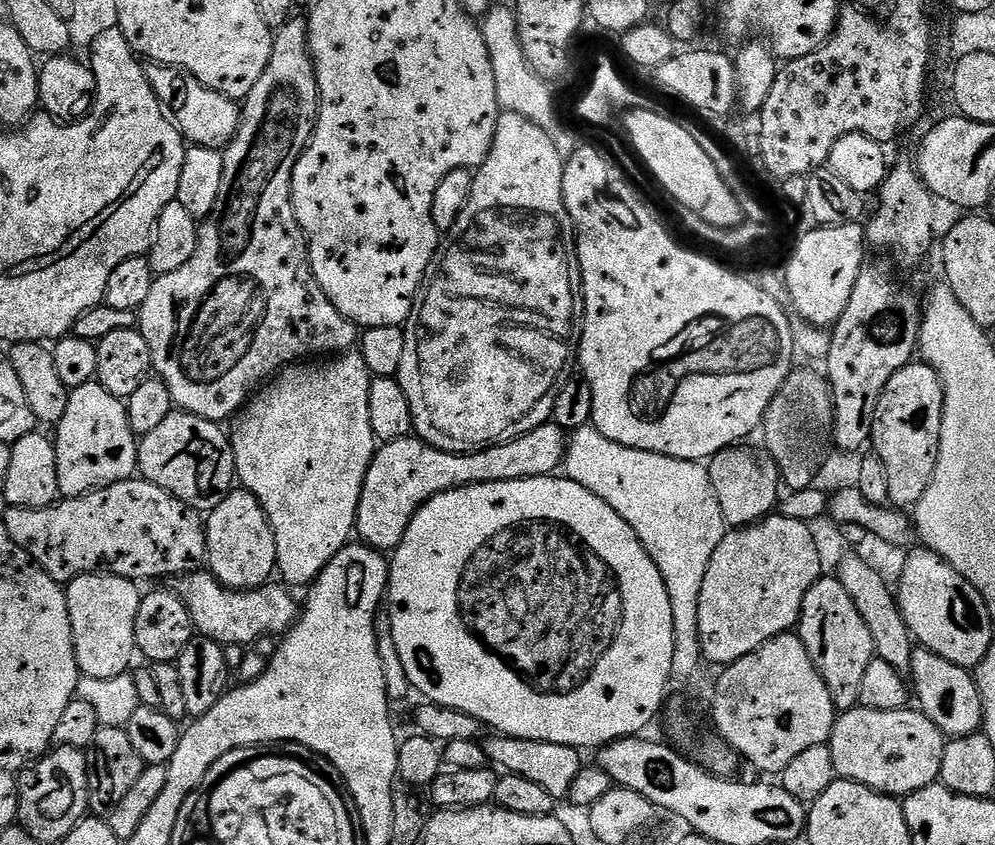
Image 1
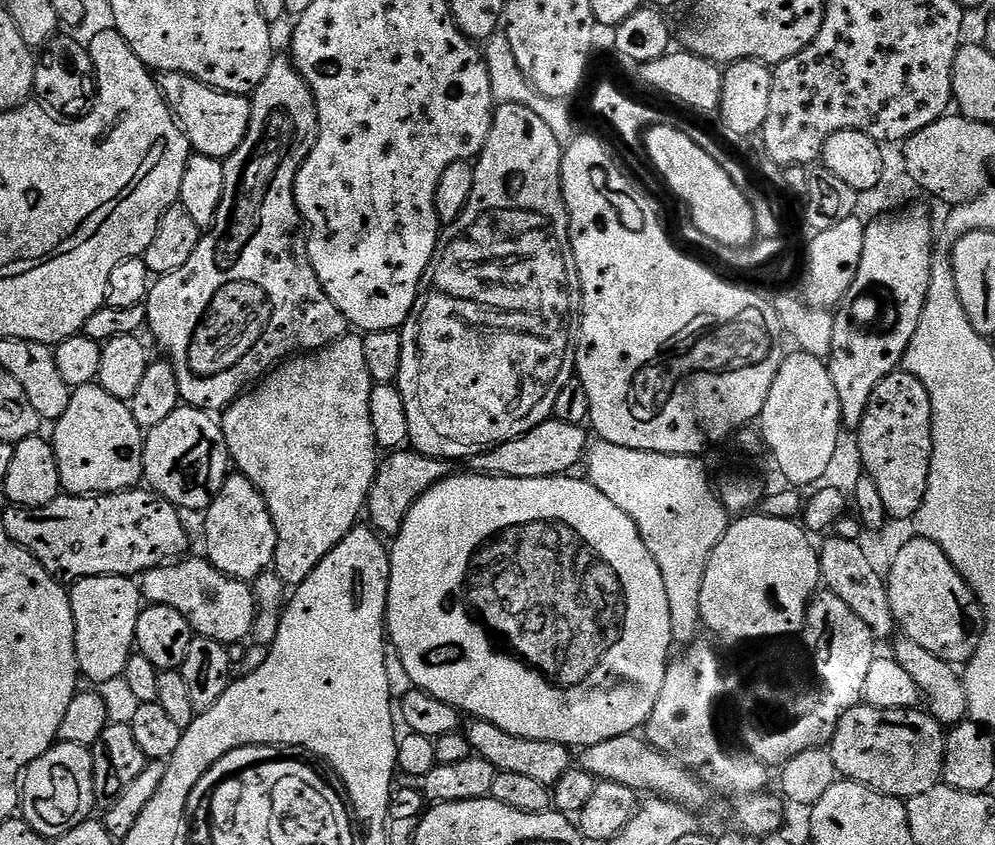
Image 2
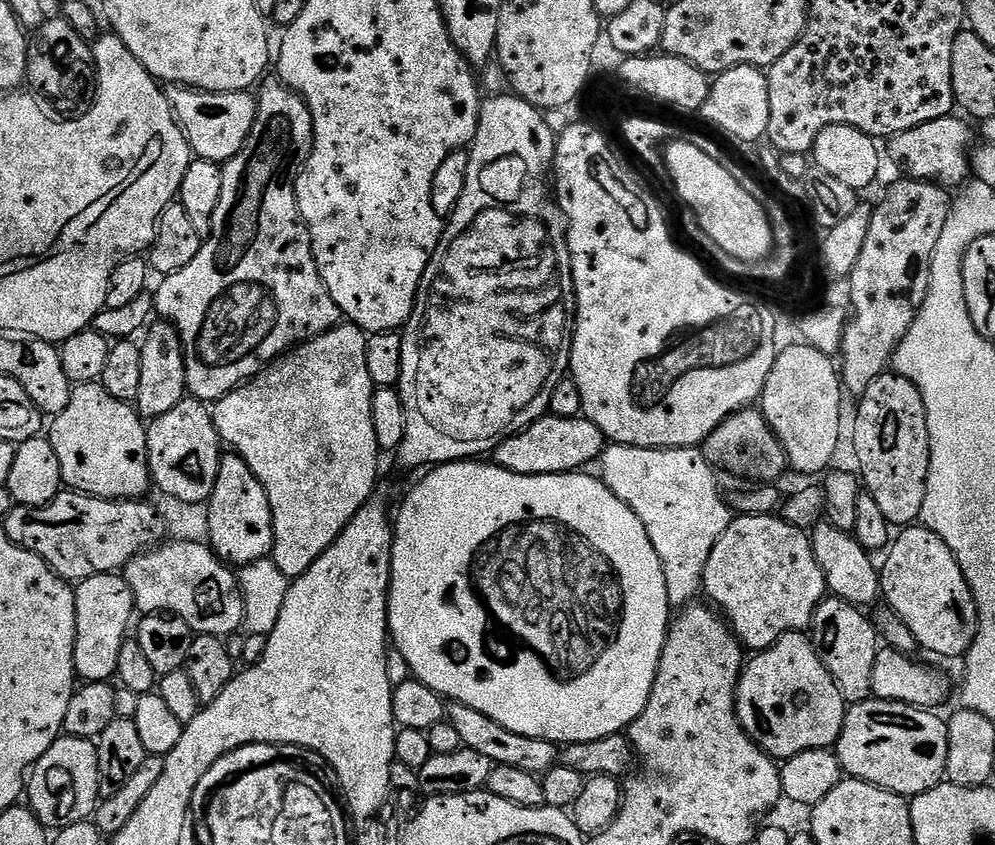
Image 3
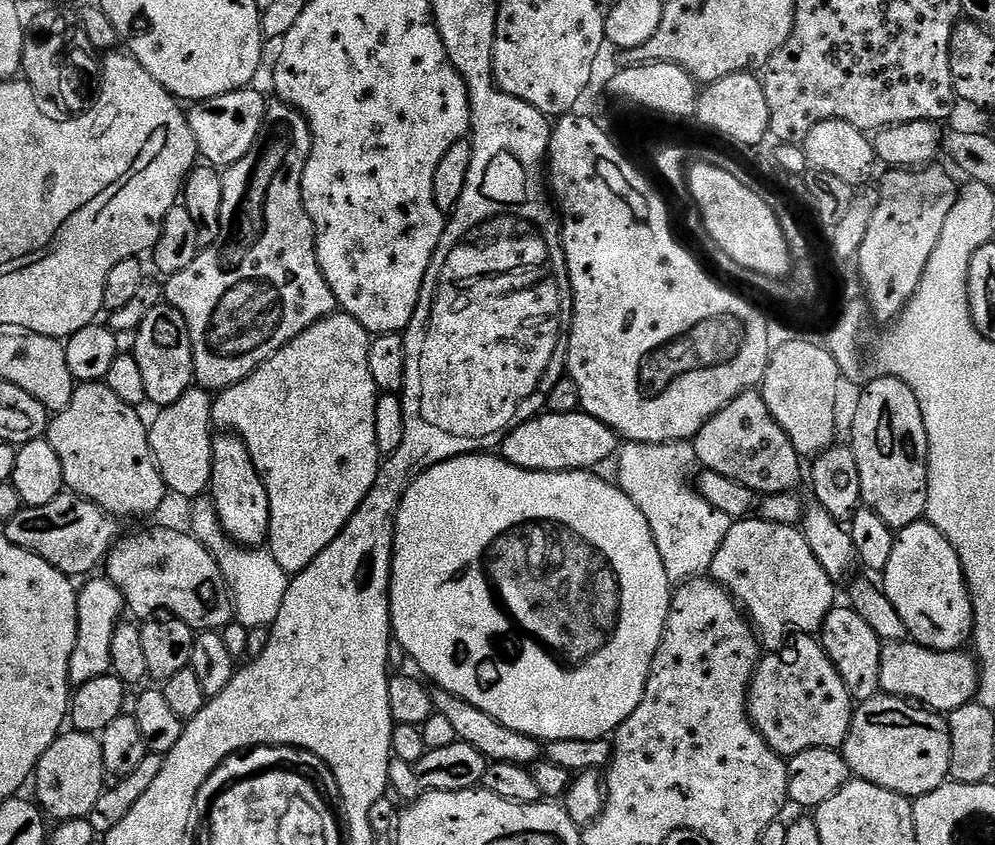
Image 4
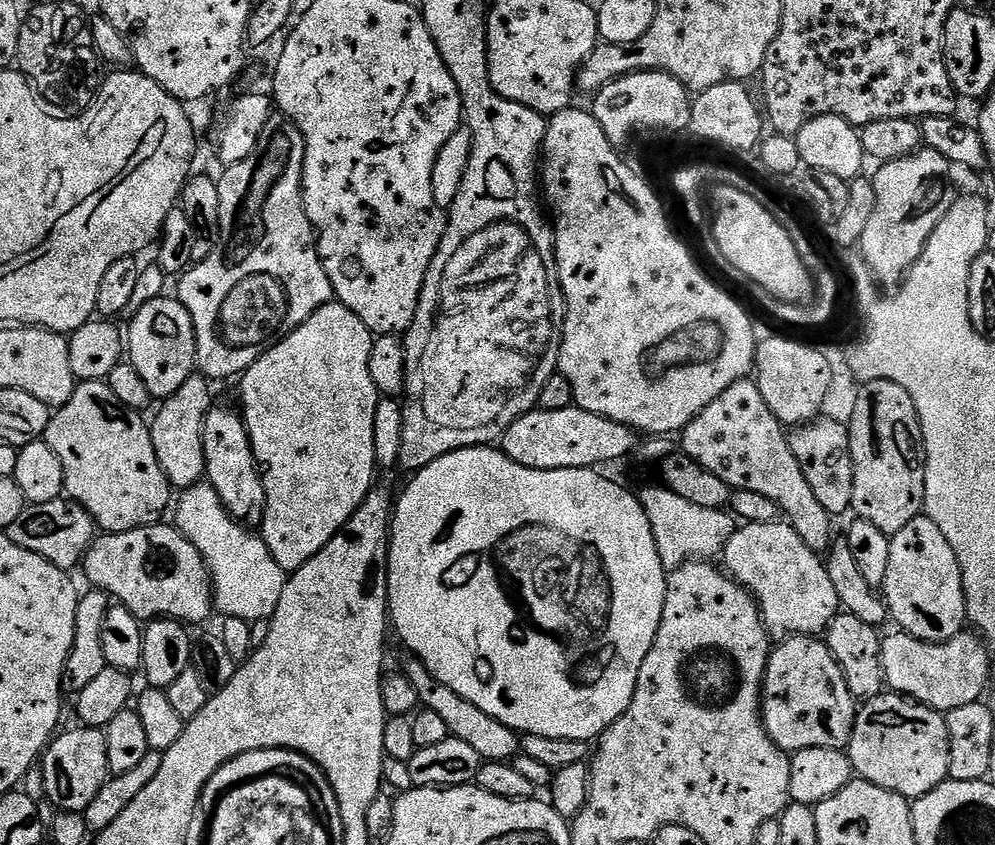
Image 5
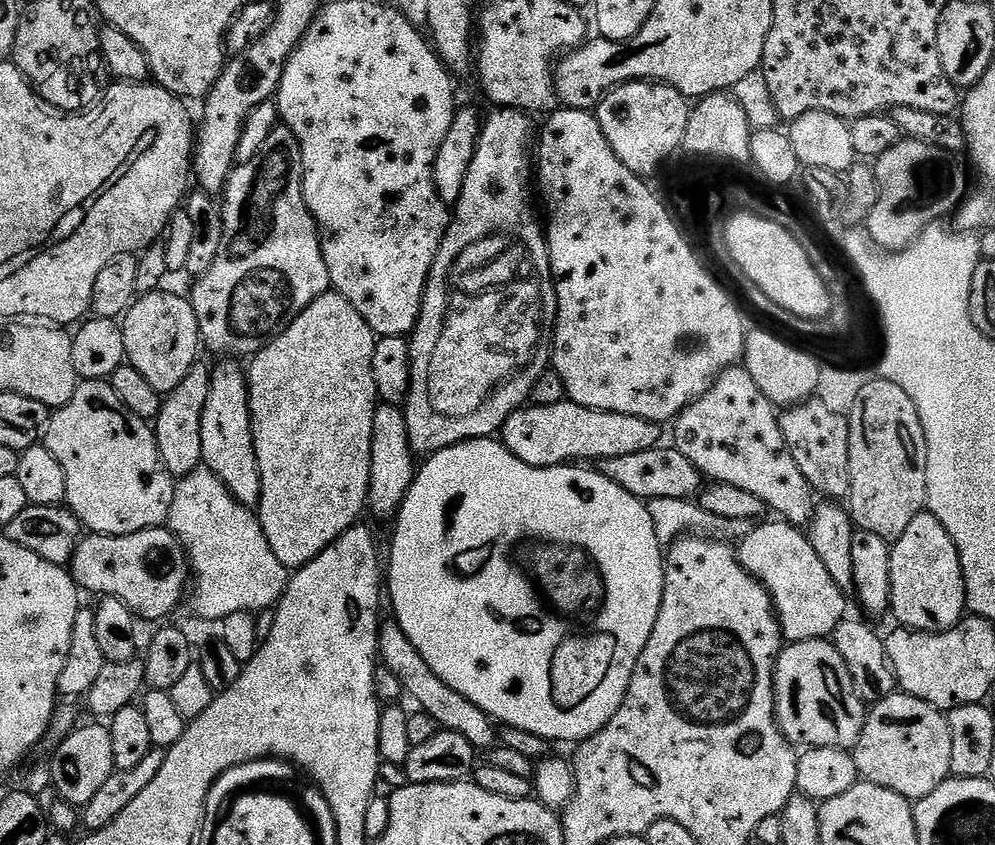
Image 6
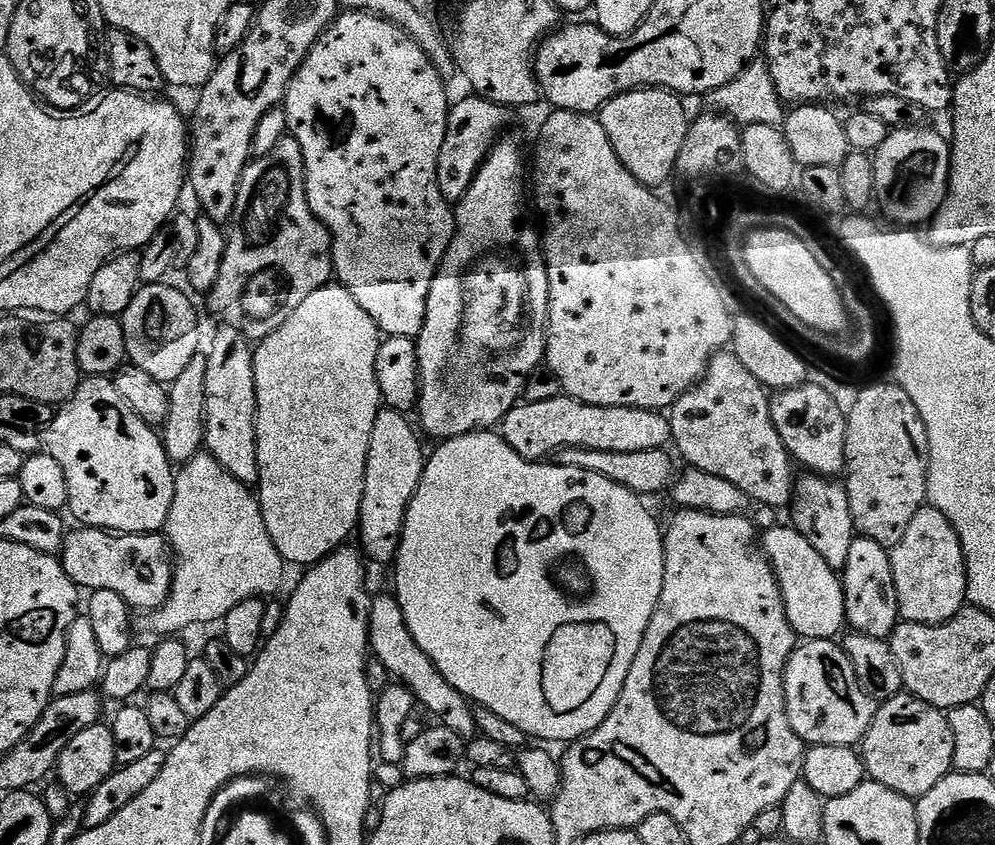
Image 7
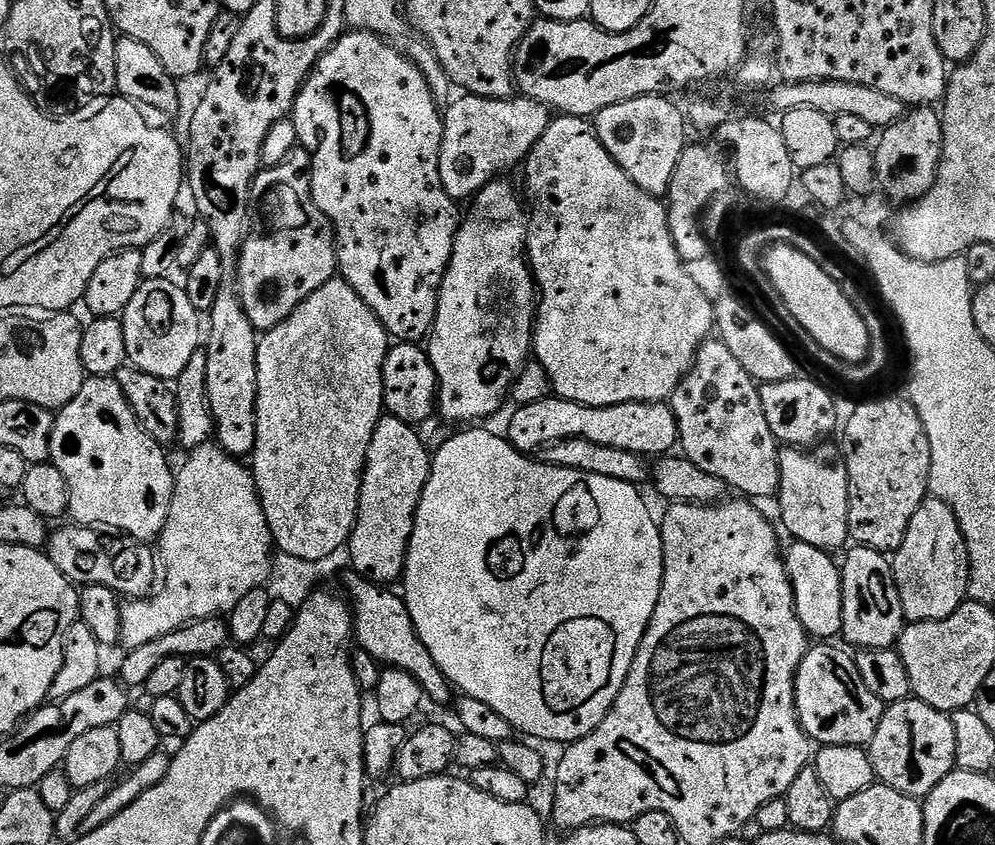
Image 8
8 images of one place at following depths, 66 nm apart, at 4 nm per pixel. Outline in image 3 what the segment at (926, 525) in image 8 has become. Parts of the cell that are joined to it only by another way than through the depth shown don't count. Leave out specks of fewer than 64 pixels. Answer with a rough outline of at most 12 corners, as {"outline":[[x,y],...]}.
{"outline":[[923,526],[891,541],[880,591],[936,656],[967,656],[978,610]]}

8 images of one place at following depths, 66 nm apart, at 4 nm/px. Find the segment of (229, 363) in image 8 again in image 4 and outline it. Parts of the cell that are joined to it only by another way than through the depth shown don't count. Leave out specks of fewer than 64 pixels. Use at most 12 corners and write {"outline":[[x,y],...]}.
{"outline":[[235,434],[212,438],[210,499],[222,530],[259,548],[266,486]]}

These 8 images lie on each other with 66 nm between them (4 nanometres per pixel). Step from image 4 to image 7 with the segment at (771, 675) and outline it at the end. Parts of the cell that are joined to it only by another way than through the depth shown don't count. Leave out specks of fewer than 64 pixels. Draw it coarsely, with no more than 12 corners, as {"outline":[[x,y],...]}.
{"outline":[[806,640],[784,671],[808,746],[859,745],[877,701],[836,640]]}

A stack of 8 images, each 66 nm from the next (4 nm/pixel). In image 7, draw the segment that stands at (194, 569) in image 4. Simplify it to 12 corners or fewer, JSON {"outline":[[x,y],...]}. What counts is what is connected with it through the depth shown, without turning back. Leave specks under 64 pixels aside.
{"outline":[[83,526],[64,537],[77,589],[114,590],[151,614],[172,589],[160,534]]}

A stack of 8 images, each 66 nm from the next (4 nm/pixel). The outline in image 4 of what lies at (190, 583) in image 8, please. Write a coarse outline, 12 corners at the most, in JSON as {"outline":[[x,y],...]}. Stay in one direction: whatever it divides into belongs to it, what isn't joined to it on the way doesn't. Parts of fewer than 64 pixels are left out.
{"outline":[[211,499],[190,531],[218,562],[244,628],[270,626],[289,573],[222,530]]}

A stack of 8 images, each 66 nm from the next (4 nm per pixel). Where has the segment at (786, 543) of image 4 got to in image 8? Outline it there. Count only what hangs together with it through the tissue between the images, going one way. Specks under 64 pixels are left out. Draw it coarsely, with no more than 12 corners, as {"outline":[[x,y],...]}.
{"outline":[[789,543],[784,568],[809,637],[842,633],[841,565]]}

